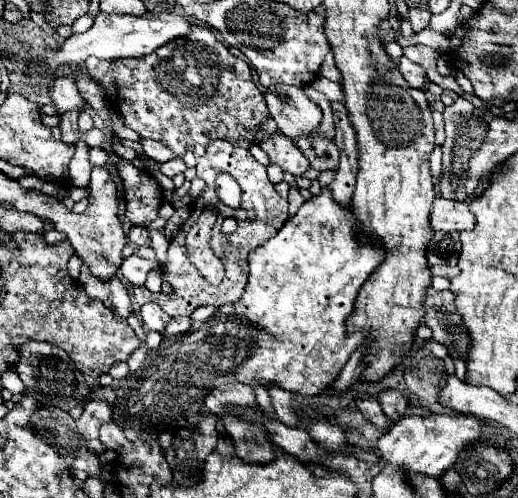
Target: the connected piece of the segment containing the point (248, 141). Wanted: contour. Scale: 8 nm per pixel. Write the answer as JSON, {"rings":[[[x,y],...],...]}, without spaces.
{"rings":[[[191,26],[191,36],[185,36],[185,40],[173,40],[171,44],[165,44],[143,58],[117,60],[109,64],[105,60],[87,58],[85,66],[87,72],[101,82],[105,96],[123,116],[127,126],[133,128],[141,138],[159,140],[171,148],[175,156],[183,156],[185,150],[195,144],[207,146],[217,138],[241,148],[249,148],[255,142],[261,124],[269,118],[263,94],[255,86],[247,62],[233,56],[207,26]]]}

